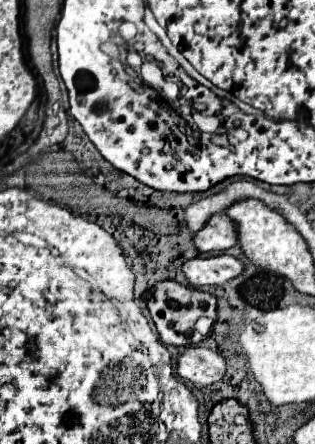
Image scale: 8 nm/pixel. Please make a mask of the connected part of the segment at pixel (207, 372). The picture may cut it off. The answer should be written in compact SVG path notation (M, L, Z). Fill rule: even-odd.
M188 347L178 357L178 375L194 387L208 387L218 383L226 373L226 359L206 347Z

